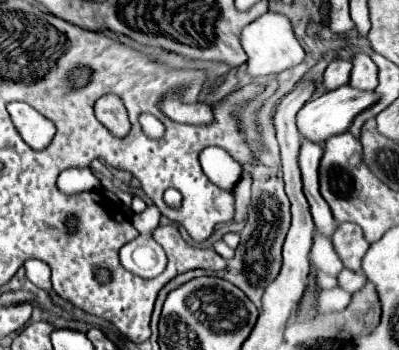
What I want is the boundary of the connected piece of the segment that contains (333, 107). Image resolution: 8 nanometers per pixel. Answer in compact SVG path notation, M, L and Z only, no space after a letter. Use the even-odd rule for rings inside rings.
M341 86L333 92L327 92L323 94L321 98L313 98L311 102L307 102L301 110L299 110L299 116L297 116L297 126L299 126L299 132L303 138L307 140L315 140L319 144L323 144L323 140L327 140L327 136L335 136L339 132L347 132L349 126L353 124L353 120L369 110L373 104L379 102L379 94L377 92L365 92L365 90L357 90L357 88L349 88L347 86Z

